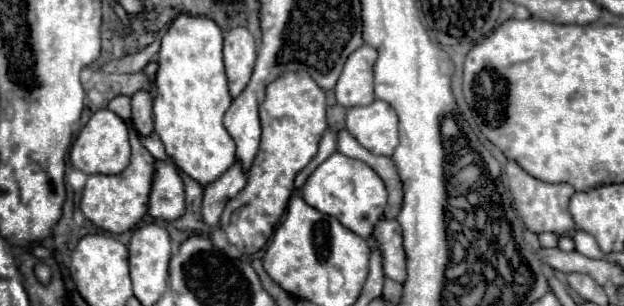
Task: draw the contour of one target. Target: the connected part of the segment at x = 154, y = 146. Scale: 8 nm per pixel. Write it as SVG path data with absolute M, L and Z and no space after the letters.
M139 135L139 141L141 141L141 145L155 157L155 159L167 159L167 153L165 153L165 149L163 149L163 143L159 141L159 139L155 139L155 137L143 137L143 135Z

